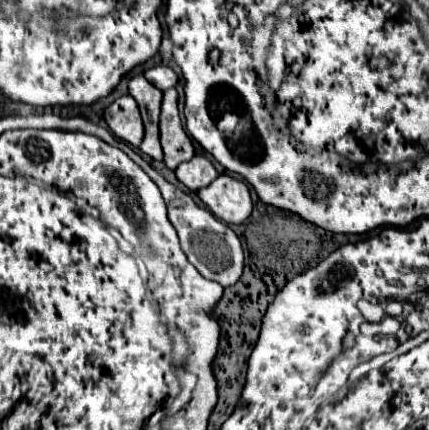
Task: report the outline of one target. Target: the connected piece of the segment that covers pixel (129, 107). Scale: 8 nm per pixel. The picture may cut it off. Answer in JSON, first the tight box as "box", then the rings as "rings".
{"box":[104,96,144,148],"rings":[[[122,96],[122,98],[114,100],[104,110],[104,118],[106,118],[110,130],[118,138],[122,138],[124,142],[128,142],[134,148],[138,148],[142,144],[144,122],[142,122],[142,116],[140,116],[138,102],[132,96]]]}

